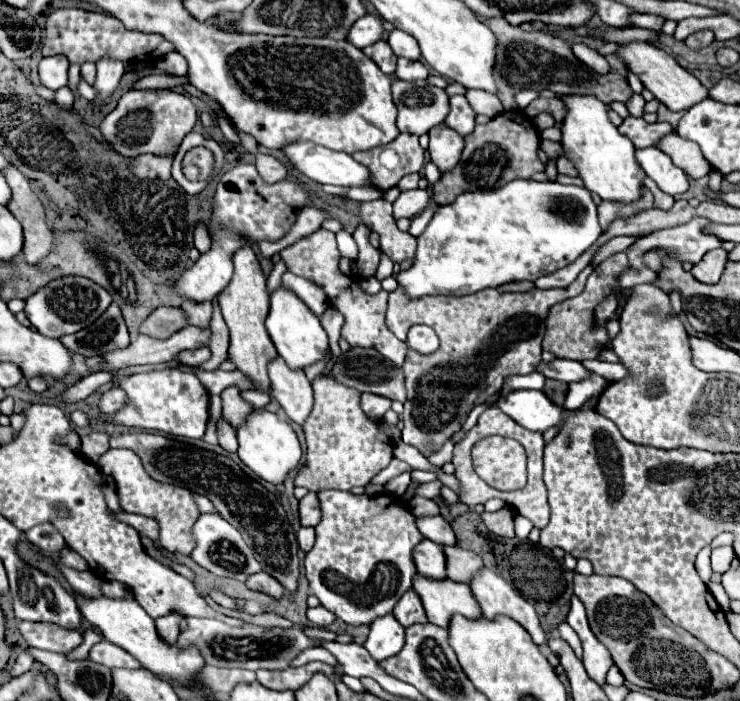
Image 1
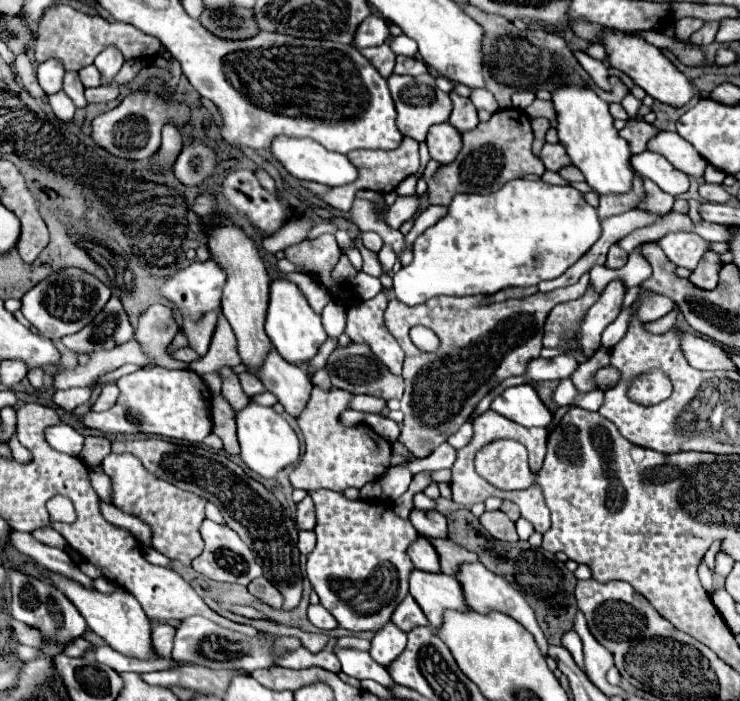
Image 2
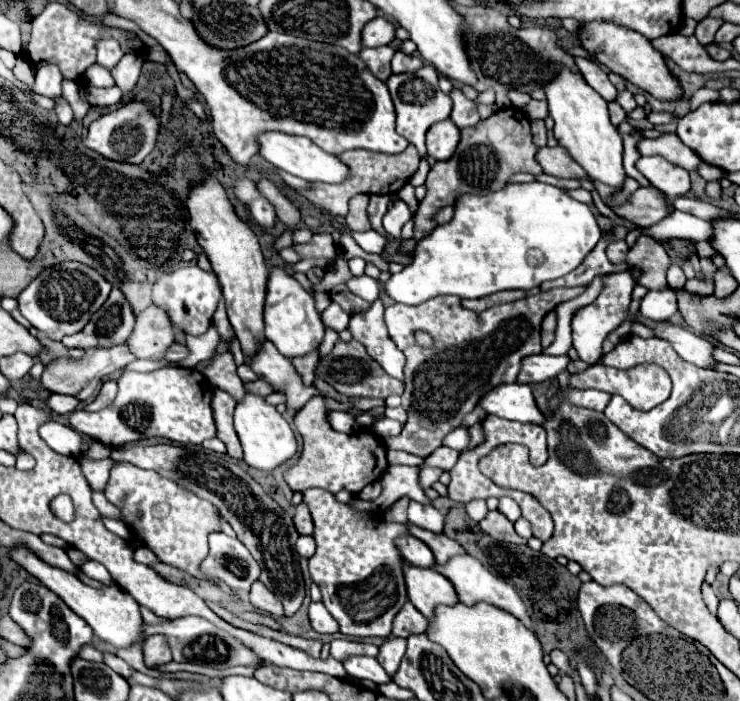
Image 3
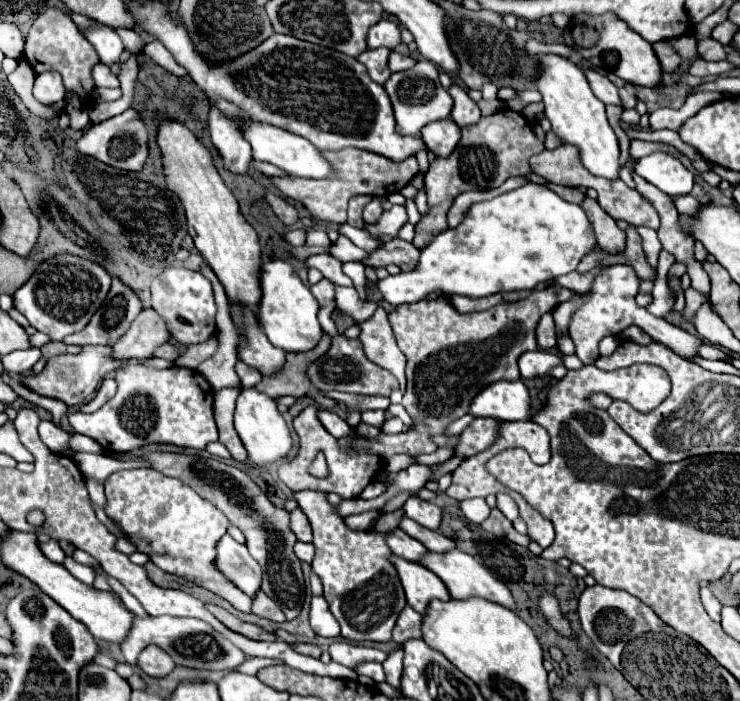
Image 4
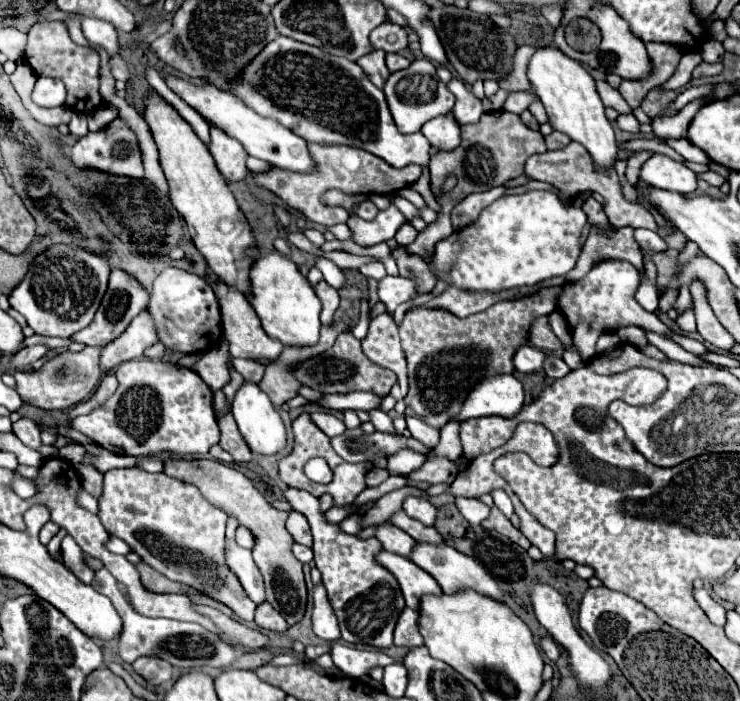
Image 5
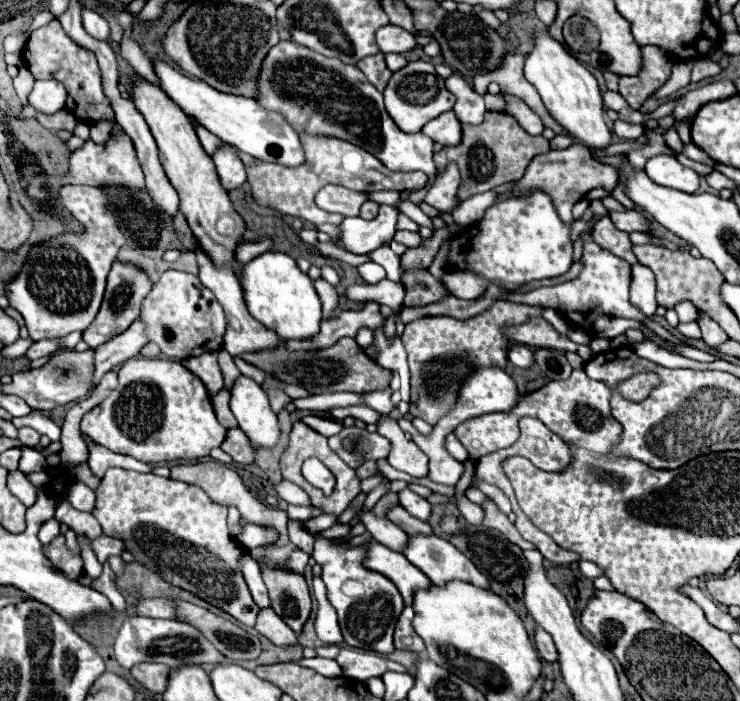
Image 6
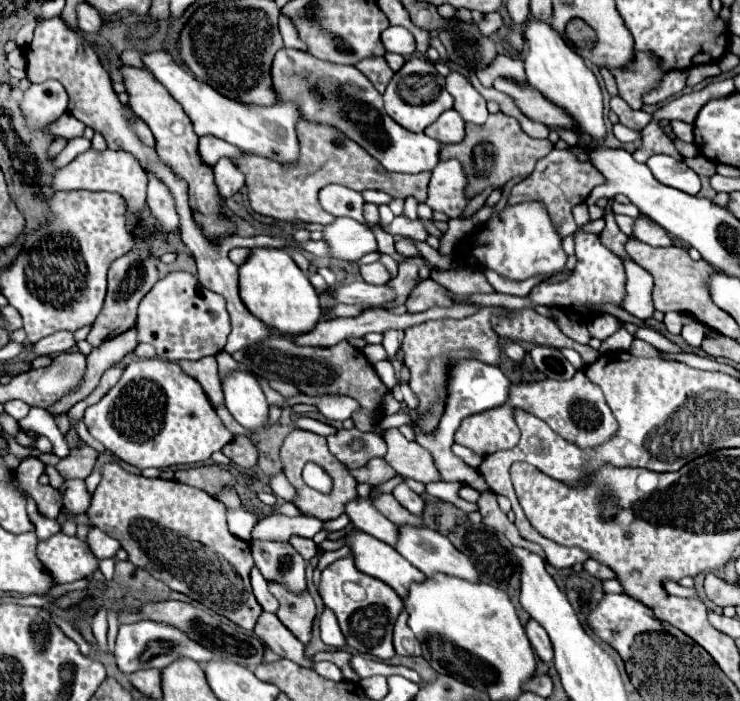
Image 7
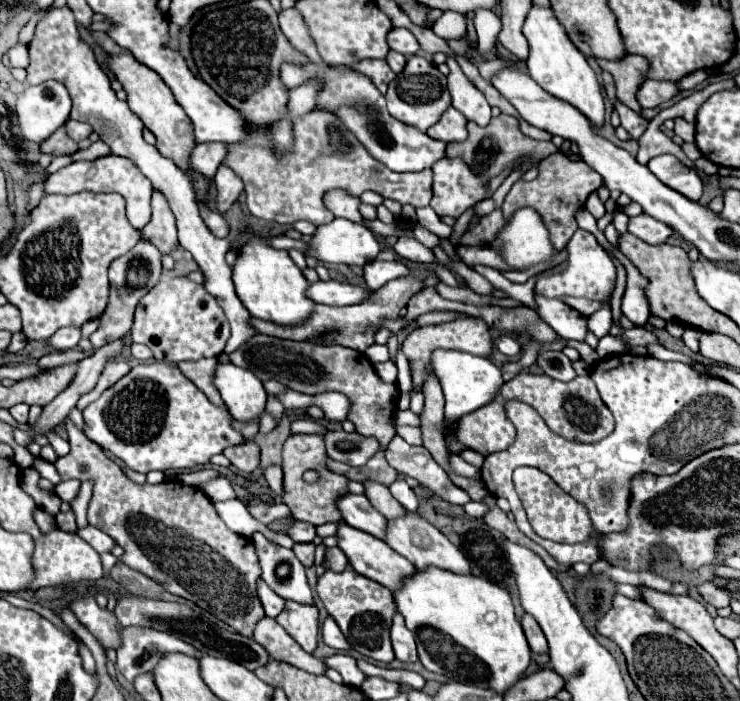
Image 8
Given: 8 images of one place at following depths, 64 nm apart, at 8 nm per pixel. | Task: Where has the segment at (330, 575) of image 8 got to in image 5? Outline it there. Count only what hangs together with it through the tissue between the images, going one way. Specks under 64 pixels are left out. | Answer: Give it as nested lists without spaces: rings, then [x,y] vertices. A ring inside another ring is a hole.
[[[286,488],[284,498],[310,522],[314,536],[314,562],[322,572],[322,582],[328,590],[328,600],[338,616],[342,640],[346,640],[348,644],[390,648],[396,620],[406,604],[394,576],[386,572],[386,568],[378,566],[374,560],[374,556],[382,550],[382,544],[378,544],[376,538],[360,540],[358,536],[344,534],[338,526],[328,524],[324,520],[324,514],[320,512],[320,500],[308,494],[306,490]]]

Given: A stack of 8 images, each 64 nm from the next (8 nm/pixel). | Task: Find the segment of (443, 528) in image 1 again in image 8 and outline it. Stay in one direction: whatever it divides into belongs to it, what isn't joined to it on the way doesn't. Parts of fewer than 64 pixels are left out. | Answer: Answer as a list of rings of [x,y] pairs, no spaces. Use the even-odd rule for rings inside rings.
[[[396,480],[396,482],[392,482],[388,488],[390,488],[392,496],[394,496],[408,512],[416,512],[416,508],[418,508],[418,498],[416,498],[414,490],[412,490],[404,480]]]

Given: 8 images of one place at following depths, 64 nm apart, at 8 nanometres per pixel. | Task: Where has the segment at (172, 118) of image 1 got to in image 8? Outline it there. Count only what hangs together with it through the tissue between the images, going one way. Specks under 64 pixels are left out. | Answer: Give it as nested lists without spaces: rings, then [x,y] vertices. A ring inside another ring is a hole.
[[[104,156],[94,162],[76,162],[70,164],[54,174],[48,176],[44,182],[44,192],[46,194],[76,194],[80,190],[90,190],[90,192],[118,192],[126,200],[126,212],[128,212],[128,222],[134,228],[144,228],[148,220],[152,218],[152,208],[150,208],[150,196],[152,196],[152,184],[144,178],[142,172],[136,170],[136,164],[132,164],[128,158],[122,156]]]

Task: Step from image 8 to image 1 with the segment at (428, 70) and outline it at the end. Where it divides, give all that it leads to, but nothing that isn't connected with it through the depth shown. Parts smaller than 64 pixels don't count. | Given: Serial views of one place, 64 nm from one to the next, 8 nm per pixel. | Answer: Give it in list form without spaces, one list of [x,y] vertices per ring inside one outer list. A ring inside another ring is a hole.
[[[394,78],[392,96],[398,108],[398,130],[422,136],[432,126],[442,124],[450,112],[448,94],[426,80],[404,82]]]

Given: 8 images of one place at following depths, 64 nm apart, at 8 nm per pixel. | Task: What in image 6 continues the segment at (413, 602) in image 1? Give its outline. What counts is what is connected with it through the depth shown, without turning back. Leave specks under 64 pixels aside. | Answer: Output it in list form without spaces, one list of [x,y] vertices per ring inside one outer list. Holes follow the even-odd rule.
[[[410,606],[404,608],[404,612],[400,614],[398,622],[396,622],[396,632],[394,632],[394,646],[398,650],[410,650],[410,652],[422,652],[424,650],[424,642],[420,640],[420,636],[414,632],[412,628],[412,616],[414,610]]]

